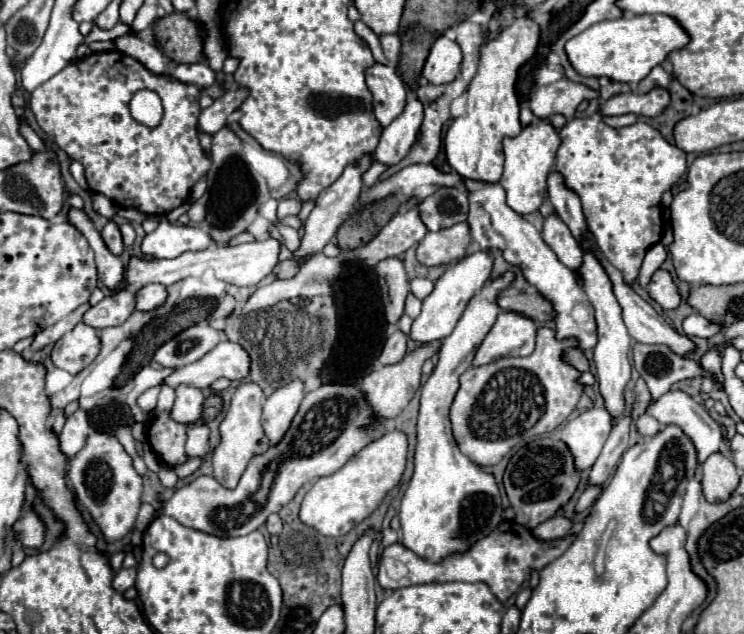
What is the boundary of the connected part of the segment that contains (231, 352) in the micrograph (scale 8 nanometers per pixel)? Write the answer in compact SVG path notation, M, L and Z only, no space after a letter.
M224 339L200 361L176 369L170 377L166 377L164 383L168 383L170 387L188 383L192 387L206 389L220 377L240 381L240 379L246 379L248 375L250 375L248 351L242 345Z

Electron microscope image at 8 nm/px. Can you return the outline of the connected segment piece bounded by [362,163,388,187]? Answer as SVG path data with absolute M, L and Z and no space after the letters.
M372 163L372 167L364 173L364 187L370 187L370 185L374 185L376 181L378 181L378 177L384 173L388 169L388 165L384 165L384 163Z

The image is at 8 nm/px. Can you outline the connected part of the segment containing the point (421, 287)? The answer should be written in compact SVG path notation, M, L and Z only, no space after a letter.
M412 279L410 281L410 287L412 287L412 293L418 297L418 299L424 299L432 293L432 287L434 287L434 281L430 279Z

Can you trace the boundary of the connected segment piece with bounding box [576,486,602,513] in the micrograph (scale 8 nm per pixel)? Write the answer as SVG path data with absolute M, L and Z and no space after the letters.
M588 486L587 489L580 495L578 499L578 505L576 505L576 511L584 511L586 507L590 507L594 503L594 499L597 499L602 491L601 486Z

